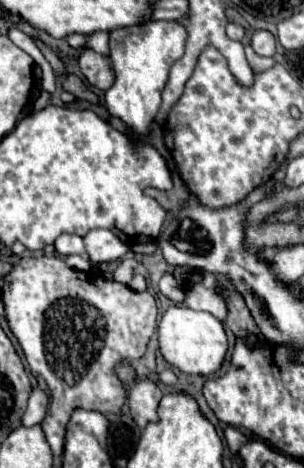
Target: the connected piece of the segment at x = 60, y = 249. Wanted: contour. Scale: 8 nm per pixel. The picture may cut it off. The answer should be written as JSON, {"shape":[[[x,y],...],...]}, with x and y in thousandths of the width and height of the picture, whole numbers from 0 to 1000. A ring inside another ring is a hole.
{"shape":[[[201,502],[188,515],[181,515],[181,532],[194,545],[220,549],[220,545],[266,545],[280,536],[273,528],[273,511],[260,502]]]}

